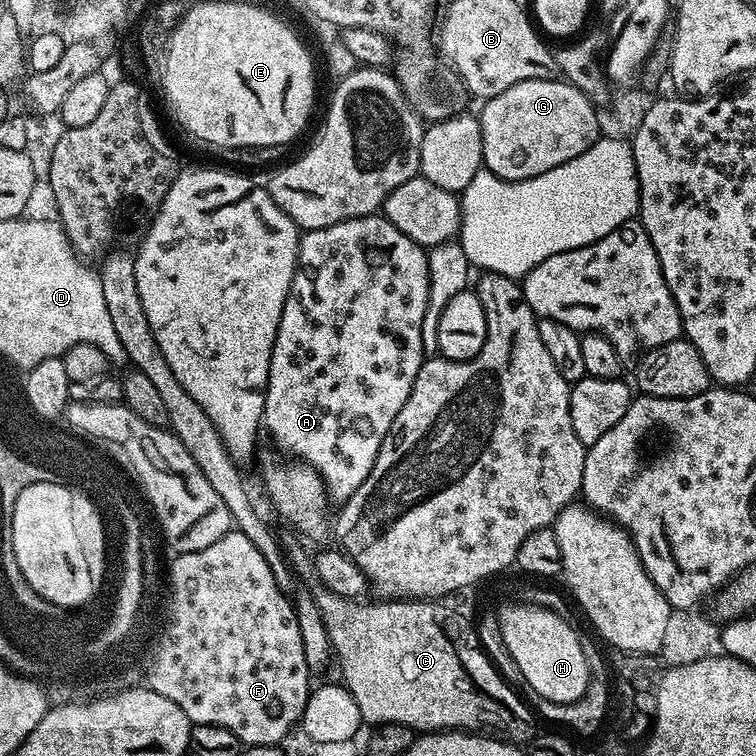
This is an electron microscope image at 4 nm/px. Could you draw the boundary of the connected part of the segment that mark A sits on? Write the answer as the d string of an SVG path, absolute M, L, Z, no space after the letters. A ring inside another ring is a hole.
M337 224L328 228L314 228L300 236L300 248L296 252L296 273L288 291L288 297L282 310L282 318L278 326L278 334L274 338L274 350L270 354L270 370L268 371L268 389L264 391L264 418L262 421L266 432L284 452L305 460L318 475L324 479L328 492L337 502L349 500L362 486L362 482L370 474L374 462L378 458L378 450L394 422L398 418L398 410L406 406L406 398L410 398L410 390L414 386L414 378L418 378L420 365L424 363L424 347L422 346L422 318L428 305L428 258L425 249L406 238L402 230L390 226L390 244L394 244L394 264L364 264L360 256L360 246L356 242L348 242L348 236L342 238L344 230Z

